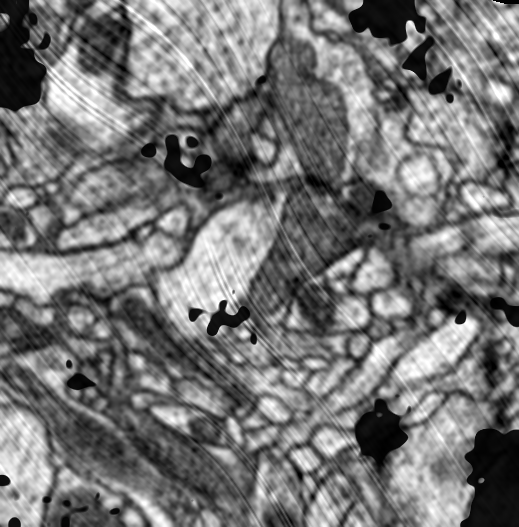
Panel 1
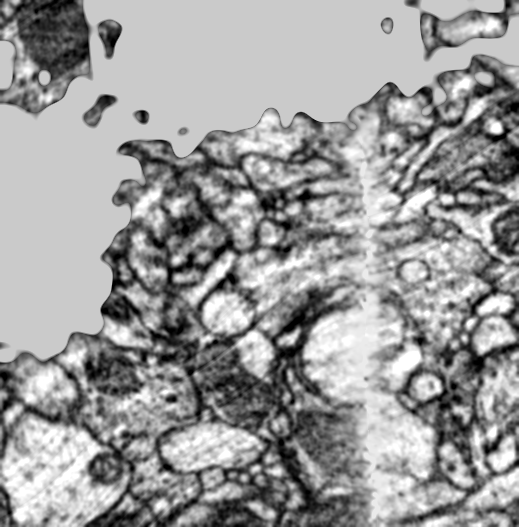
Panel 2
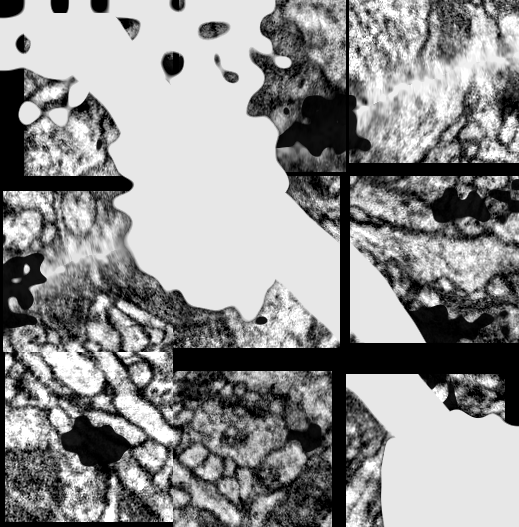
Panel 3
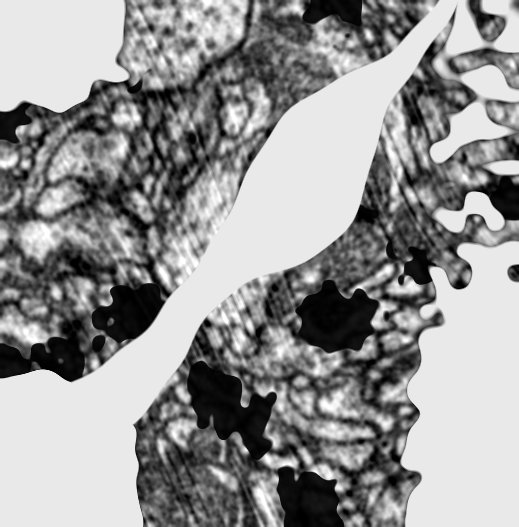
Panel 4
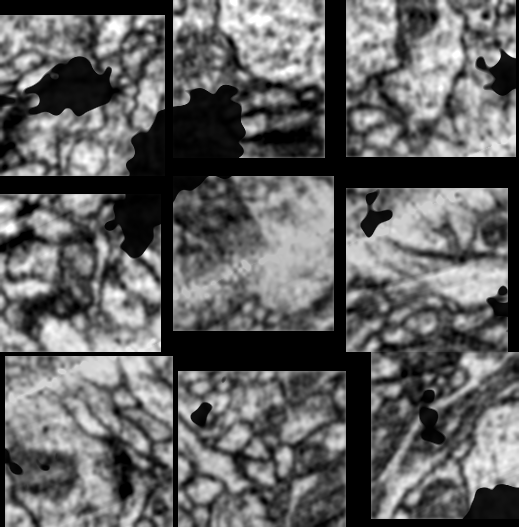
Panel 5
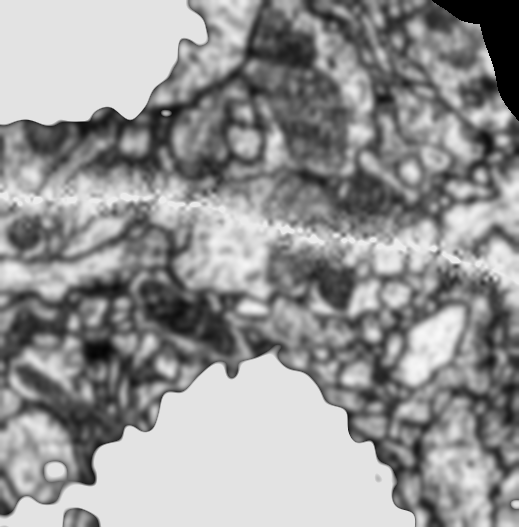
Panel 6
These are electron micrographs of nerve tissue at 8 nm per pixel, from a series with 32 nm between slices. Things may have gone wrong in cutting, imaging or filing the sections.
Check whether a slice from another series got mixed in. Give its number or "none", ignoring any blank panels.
2

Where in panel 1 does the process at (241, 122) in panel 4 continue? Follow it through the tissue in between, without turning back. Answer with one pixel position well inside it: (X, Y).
(267, 152)

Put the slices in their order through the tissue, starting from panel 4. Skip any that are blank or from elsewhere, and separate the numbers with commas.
4, 6, 1, 5, 3

